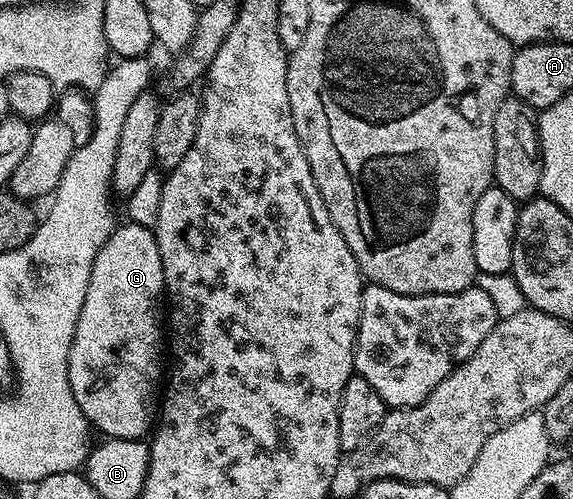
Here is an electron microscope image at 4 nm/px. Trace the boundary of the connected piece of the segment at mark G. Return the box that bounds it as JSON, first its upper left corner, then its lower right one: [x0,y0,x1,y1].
[69,224,165,439]

